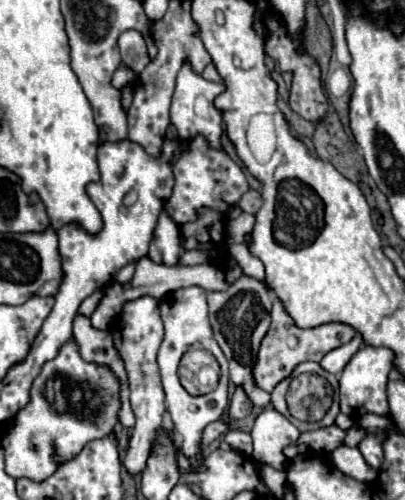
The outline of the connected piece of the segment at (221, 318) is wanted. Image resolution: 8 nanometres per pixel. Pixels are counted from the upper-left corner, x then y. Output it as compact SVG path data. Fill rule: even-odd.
M242 274L238 280L234 280L226 290L222 292L208 292L208 308L210 308L210 324L214 330L214 338L220 344L222 352L230 360L230 380L244 388L248 398L254 406L266 406L270 404L270 394L262 388L256 388L256 382L252 380L252 368L256 364L256 356L260 350L260 342L264 334L270 328L270 292L268 288L246 274ZM234 372L240 372L234 378Z

